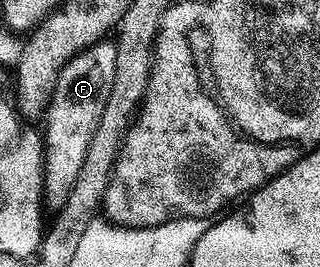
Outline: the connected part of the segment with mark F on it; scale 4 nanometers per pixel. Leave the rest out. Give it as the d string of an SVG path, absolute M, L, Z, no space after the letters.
M102 41L83 49L71 57L71 61L59 73L59 81L55 81L49 107L43 116L43 203L46 208L64 207L67 193L71 193L75 185L75 177L79 177L79 169L83 169L91 137L95 137L107 97L111 97L116 48L116 42Z

